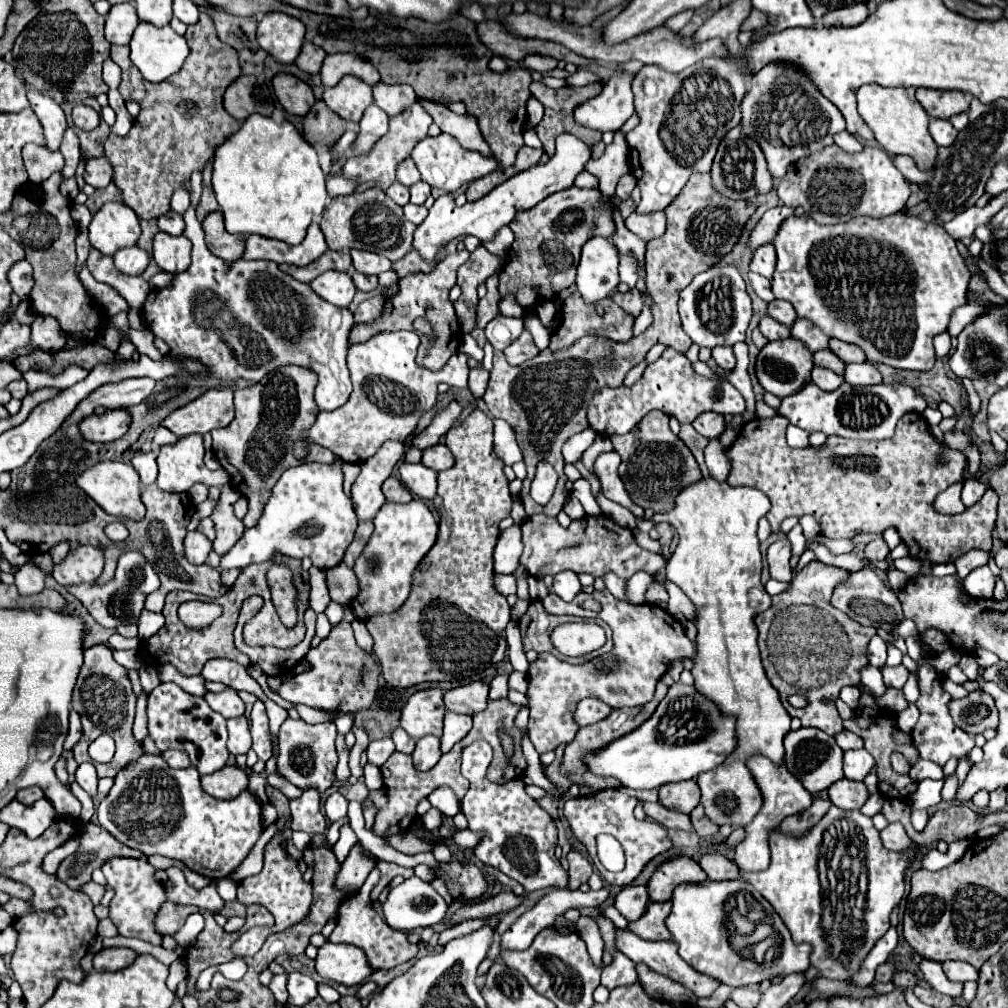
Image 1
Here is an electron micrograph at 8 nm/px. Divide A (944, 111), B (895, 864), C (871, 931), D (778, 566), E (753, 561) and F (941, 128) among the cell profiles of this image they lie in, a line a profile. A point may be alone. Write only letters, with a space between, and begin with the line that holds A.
A
B C
D
E
F

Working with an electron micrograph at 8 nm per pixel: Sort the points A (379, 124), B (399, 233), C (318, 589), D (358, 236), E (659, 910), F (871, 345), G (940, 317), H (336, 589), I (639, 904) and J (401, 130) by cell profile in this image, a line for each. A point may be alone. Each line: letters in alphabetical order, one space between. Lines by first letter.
A
B D
C
E
F G
H
I
J

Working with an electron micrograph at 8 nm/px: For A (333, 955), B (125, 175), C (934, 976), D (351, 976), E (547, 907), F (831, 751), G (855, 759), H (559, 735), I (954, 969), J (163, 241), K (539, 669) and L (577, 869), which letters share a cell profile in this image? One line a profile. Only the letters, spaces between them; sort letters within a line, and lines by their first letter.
A D
B
C
E
F
G
H K
I
J
L

